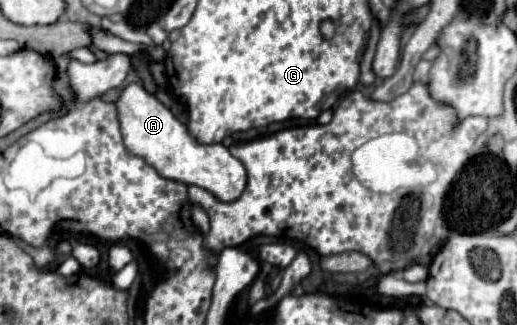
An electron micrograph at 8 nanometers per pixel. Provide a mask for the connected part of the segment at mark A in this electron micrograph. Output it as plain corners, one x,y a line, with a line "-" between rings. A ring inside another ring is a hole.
130,84
116,102
124,146
132,156
144,158
164,178
184,184
196,184
224,202
236,200
246,186
246,170
222,144
200,144
190,136
186,126
156,96
148,94
140,84

